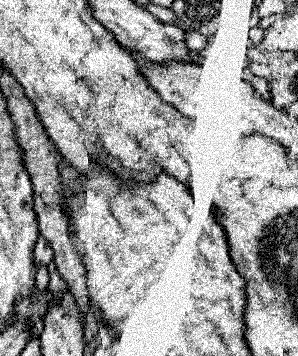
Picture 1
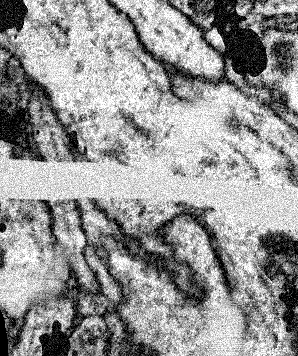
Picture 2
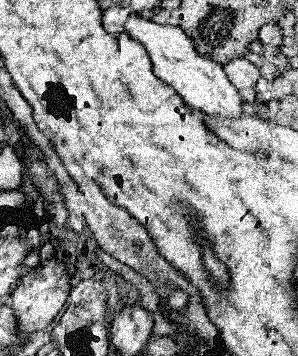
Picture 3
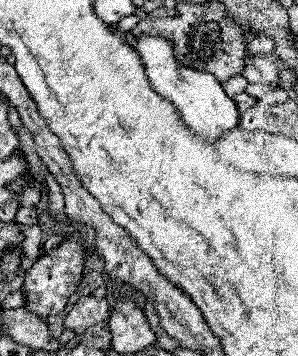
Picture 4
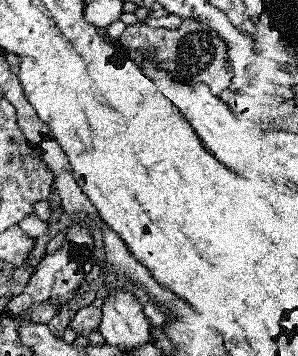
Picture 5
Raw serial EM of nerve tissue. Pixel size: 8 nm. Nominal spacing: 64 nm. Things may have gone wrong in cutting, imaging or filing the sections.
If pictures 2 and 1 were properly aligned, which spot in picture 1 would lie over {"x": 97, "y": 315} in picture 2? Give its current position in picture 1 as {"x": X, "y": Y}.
{"x": 75, "y": 294}

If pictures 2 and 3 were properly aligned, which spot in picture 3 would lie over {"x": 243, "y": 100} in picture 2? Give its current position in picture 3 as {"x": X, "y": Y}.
{"x": 254, "y": 116}

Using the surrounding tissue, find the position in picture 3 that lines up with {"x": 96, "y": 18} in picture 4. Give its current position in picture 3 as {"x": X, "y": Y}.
{"x": 101, "y": 31}

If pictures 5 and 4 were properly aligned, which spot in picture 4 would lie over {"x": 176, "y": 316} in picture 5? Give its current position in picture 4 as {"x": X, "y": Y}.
{"x": 173, "y": 309}

